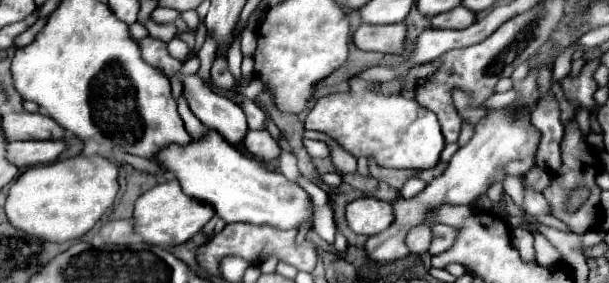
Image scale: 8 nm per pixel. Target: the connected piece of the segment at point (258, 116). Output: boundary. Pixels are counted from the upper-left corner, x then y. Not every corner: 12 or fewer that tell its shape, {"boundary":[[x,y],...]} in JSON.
{"boundary":[[236,95],[234,101],[244,109],[250,129],[264,127],[264,113],[254,101]]}

